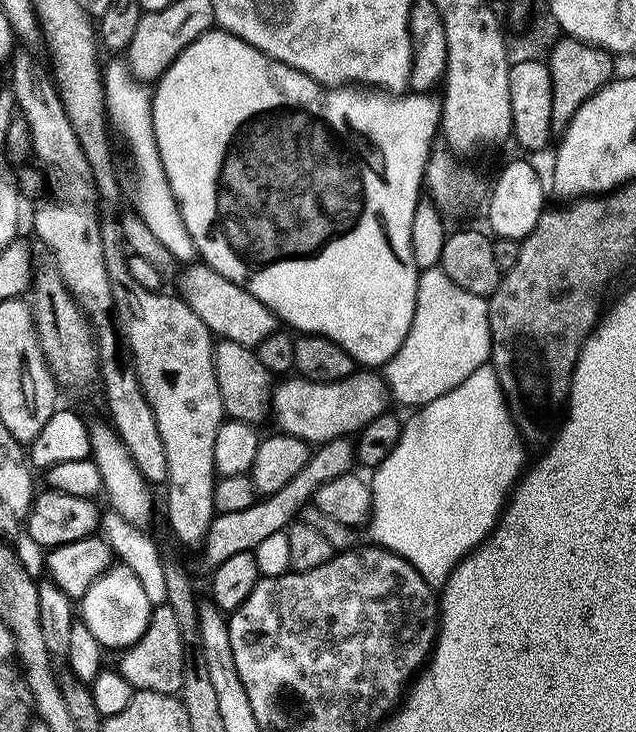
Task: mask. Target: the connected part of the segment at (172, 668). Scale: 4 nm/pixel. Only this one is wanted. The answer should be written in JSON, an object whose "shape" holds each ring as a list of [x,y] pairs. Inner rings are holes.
{"shape":[[[167,603],[161,604],[160,607],[153,607],[152,617],[142,634],[142,638],[138,638],[138,642],[123,649],[119,656],[118,671],[122,674],[122,678],[126,678],[126,682],[132,684],[133,689],[176,696],[182,686],[182,674],[184,673],[184,635],[182,634],[182,626],[178,626],[178,617],[174,614],[172,607]]]}

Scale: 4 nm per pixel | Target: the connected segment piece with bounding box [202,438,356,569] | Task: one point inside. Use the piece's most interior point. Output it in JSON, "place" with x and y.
{"place":[237,531]}

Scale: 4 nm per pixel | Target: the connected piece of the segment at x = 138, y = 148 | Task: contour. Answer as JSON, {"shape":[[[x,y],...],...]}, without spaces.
{"shape":[[[120,76],[107,77],[106,104],[114,117],[115,127],[116,124],[120,127],[120,132],[124,135],[129,150],[132,151],[132,164],[136,167],[136,196],[140,199],[138,211],[143,216],[150,234],[154,234],[154,238],[158,238],[158,242],[162,242],[162,246],[170,250],[176,261],[195,261],[198,253],[194,246],[194,238],[190,238],[186,222],[182,222],[180,207],[175,194],[172,193],[172,187],[168,184],[160,151],[156,145],[156,135],[152,125],[151,95],[147,91],[144,93],[139,83],[128,80],[123,80]]]}

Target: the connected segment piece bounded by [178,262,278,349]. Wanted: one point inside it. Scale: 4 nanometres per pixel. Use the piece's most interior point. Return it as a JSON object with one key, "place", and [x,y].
{"place":[230,312]}

